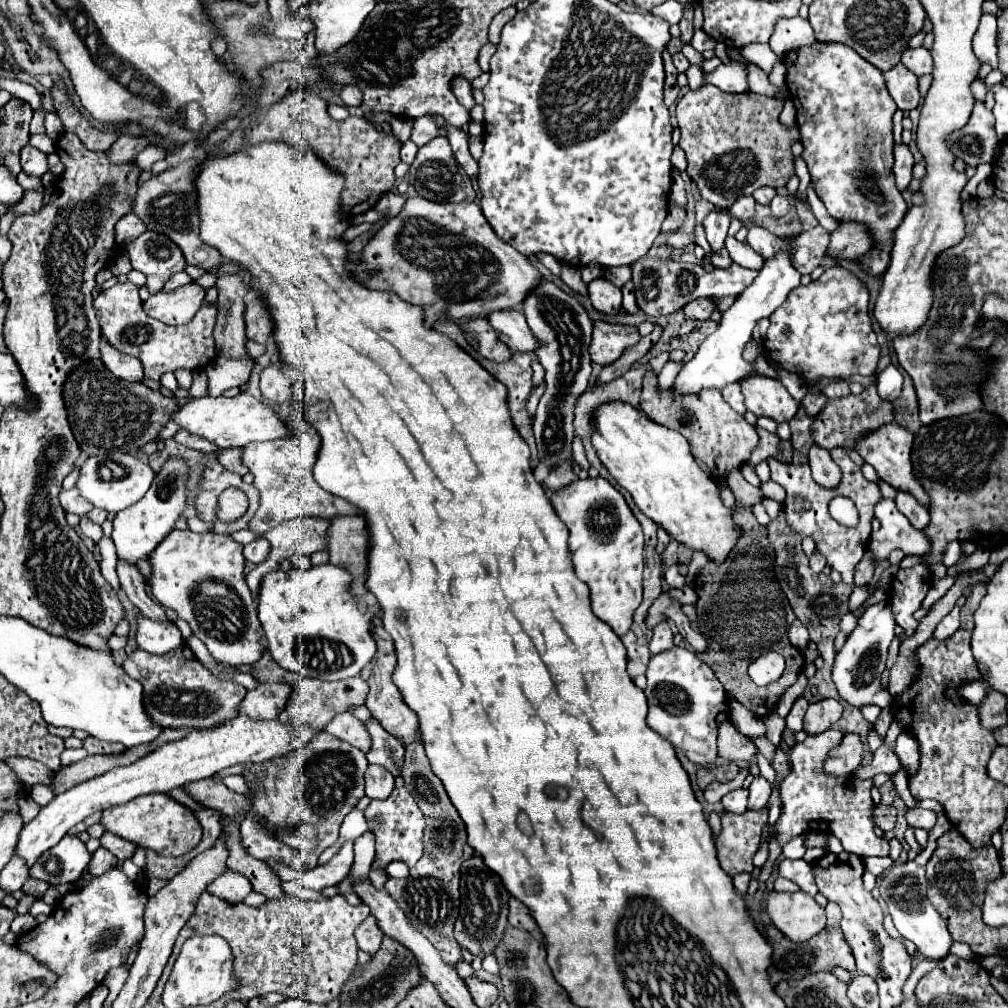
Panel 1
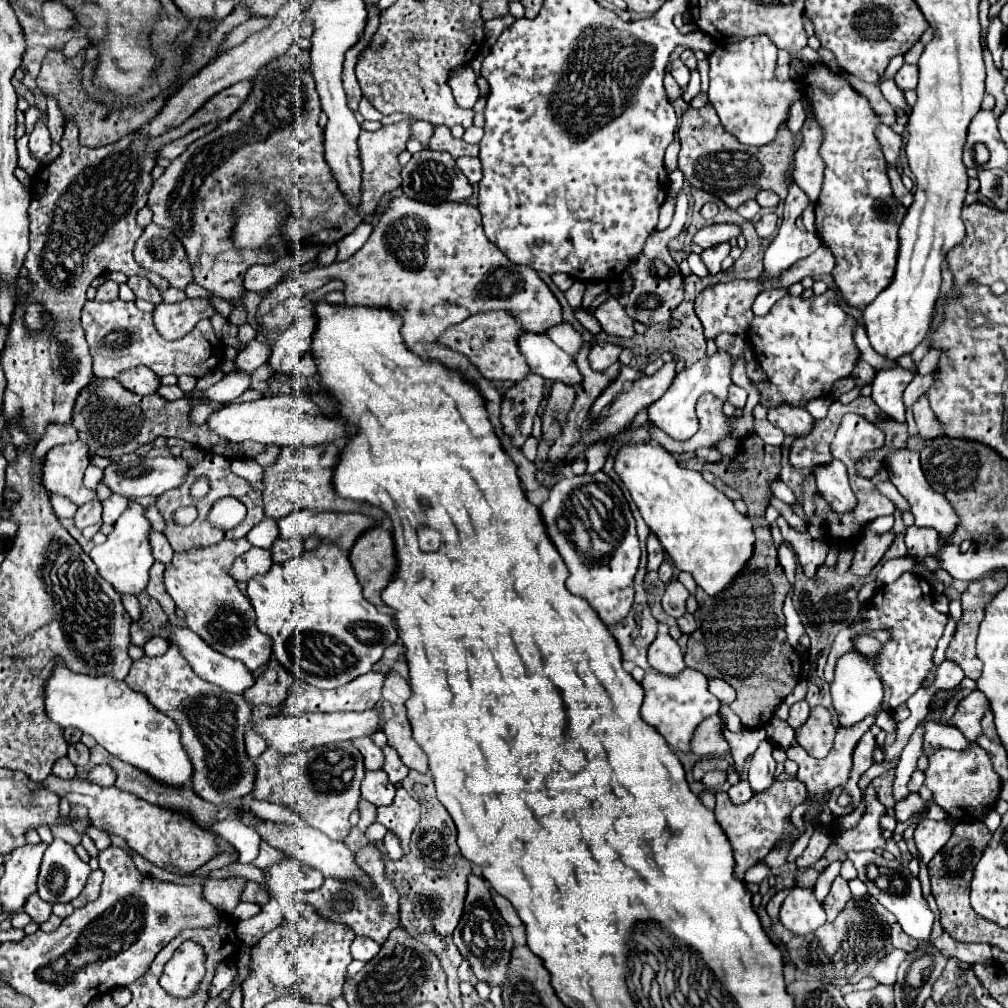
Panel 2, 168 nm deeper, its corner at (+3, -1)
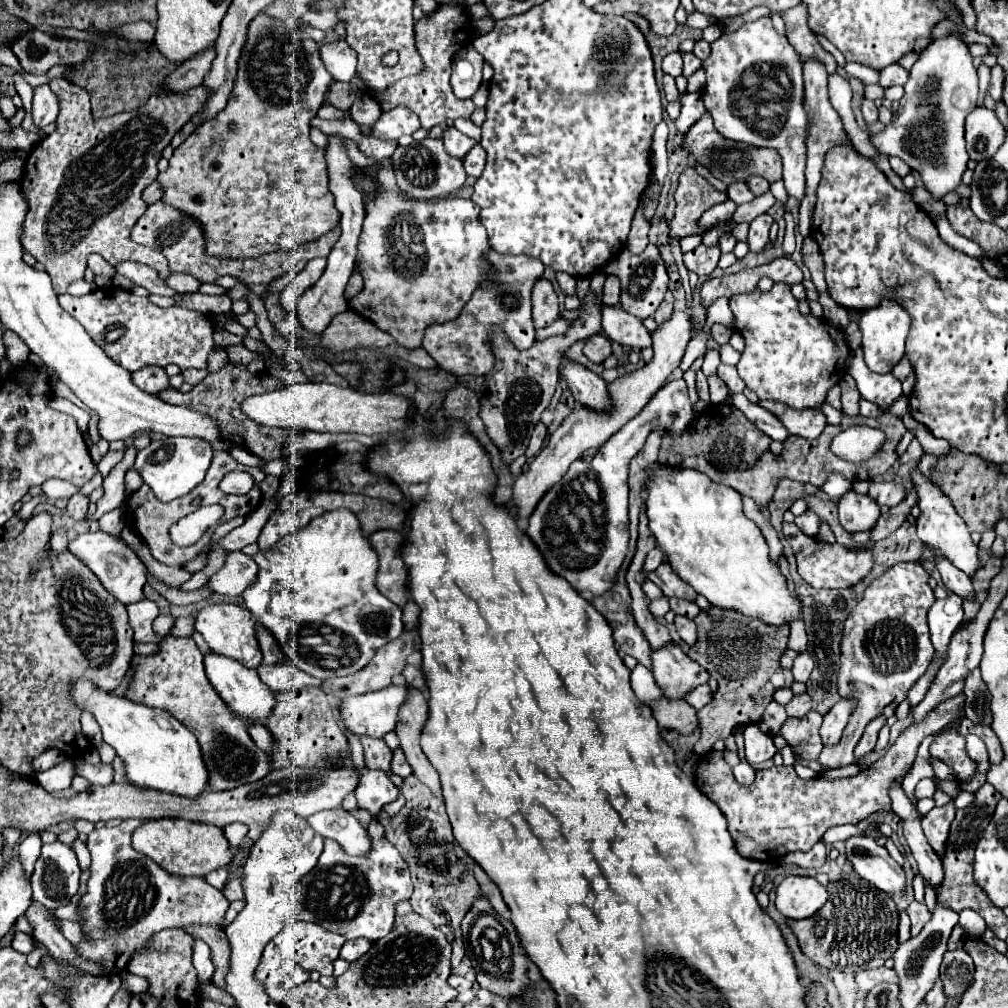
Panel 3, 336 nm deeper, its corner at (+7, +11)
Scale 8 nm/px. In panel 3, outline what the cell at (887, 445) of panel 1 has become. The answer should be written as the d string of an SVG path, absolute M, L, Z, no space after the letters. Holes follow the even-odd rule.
M914 471L912 479L914 479L914 485L918 489L918 507L922 511L918 521L916 521L916 531L918 531L920 541L926 547L930 547L936 557L950 561L954 567L958 567L960 571L964 571L972 579L974 573L982 567L982 563L978 559L978 547L972 543L964 521L954 511L950 499L932 481L928 481L924 475L920 475L920 471Z

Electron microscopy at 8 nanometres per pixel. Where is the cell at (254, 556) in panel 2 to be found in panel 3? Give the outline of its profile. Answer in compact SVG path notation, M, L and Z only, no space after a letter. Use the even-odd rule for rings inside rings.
M234 551L228 553L226 565L208 581L208 585L214 593L236 599L246 591L246 587L254 583L256 573L258 573L258 565L252 561L252 557Z

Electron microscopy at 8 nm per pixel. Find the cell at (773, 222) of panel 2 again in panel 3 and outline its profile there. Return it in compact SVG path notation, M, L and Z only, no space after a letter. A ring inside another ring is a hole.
M768 213L760 215L758 219L754 219L750 223L750 235L748 235L748 241L746 241L748 247L750 247L750 251L760 253L766 247L766 243L770 241L768 239L768 231L770 231L772 223L774 223L774 219Z

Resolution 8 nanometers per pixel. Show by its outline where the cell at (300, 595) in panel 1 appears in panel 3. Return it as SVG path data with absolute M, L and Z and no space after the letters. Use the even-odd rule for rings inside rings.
M326 511L274 543L270 549L260 549L252 559L258 565L258 577L256 583L246 589L244 605L250 609L254 621L274 633L286 659L312 677L330 679L360 671L382 645L396 639L404 629L402 609L374 587L378 555L374 555L370 539L362 535L358 517L352 511Z

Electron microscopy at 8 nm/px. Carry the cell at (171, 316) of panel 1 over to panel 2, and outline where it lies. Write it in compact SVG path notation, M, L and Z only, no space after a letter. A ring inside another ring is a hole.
M184 299L172 305L168 303L156 305L152 319L158 333L164 339L174 341L184 337L192 327L196 327L200 319L208 319L212 315L214 315L214 309L208 303L208 299Z

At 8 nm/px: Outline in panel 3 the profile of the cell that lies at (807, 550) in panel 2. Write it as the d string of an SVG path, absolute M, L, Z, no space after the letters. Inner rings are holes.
M784 523L784 537L790 543L796 563L798 563L798 573L806 583L810 583L816 589L846 589L858 585L864 577L870 575L874 567L874 555L866 547L846 547L840 543L828 545L824 541L818 541L814 537L804 535L794 523Z

